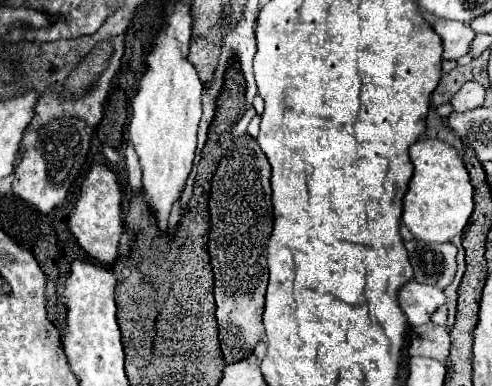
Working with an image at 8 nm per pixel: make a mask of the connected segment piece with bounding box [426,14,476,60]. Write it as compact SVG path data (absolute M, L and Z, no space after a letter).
M426 14L426 20L434 28L434 32L442 38L442 44L444 44L442 58L444 60L458 60L460 56L470 52L476 32L472 32L472 28L468 24L456 22L456 20L444 20L444 18L438 18L432 14Z

